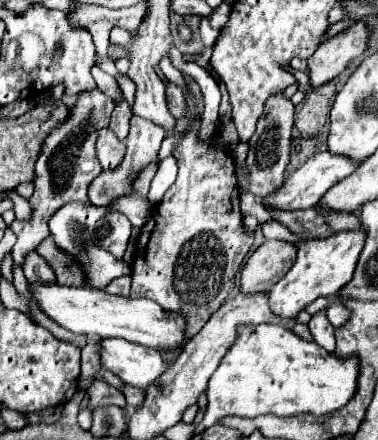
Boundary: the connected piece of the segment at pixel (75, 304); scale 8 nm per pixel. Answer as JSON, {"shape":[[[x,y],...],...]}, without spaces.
{"shape":[[[29,284],[33,298],[45,310],[49,318],[53,318],[59,326],[83,334],[87,338],[125,338],[129,342],[159,348],[159,350],[175,350],[185,340],[187,320],[181,314],[163,310],[157,302],[149,298],[123,298],[111,296],[97,288],[75,288],[75,286],[59,286],[59,284]]]}

